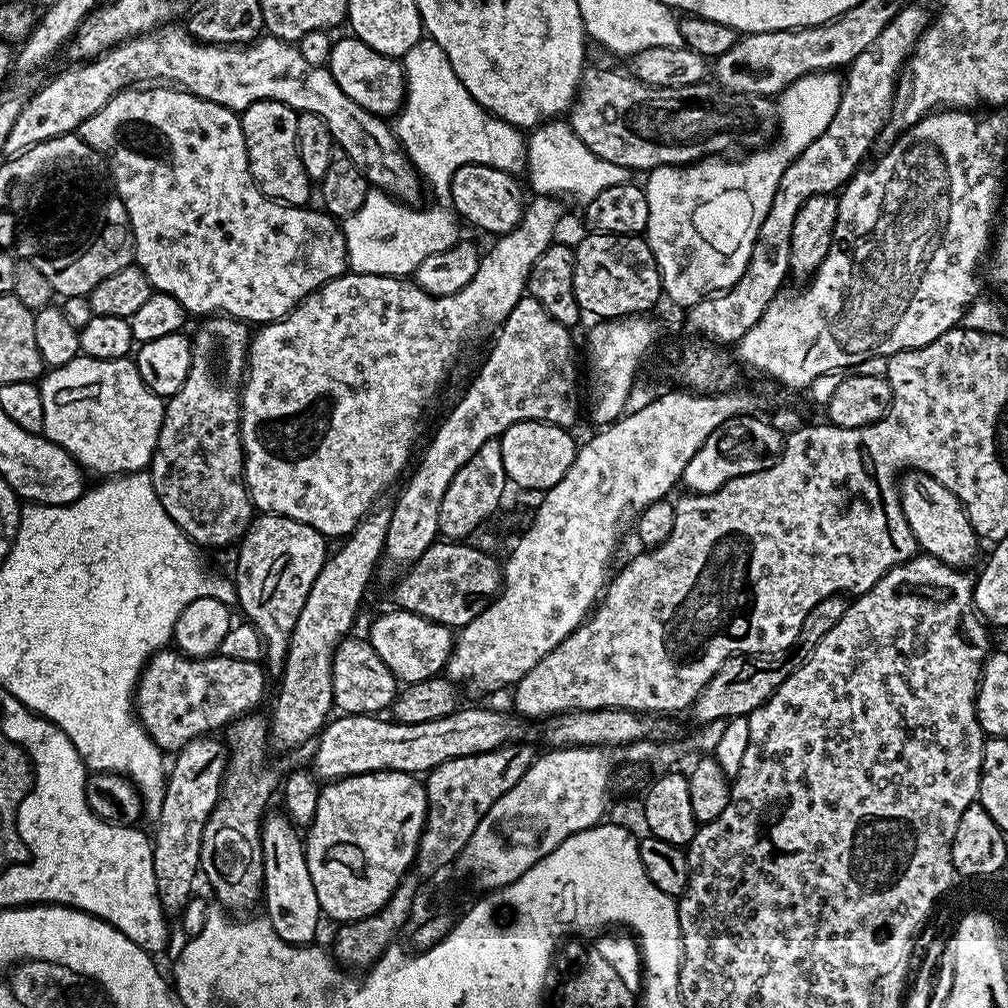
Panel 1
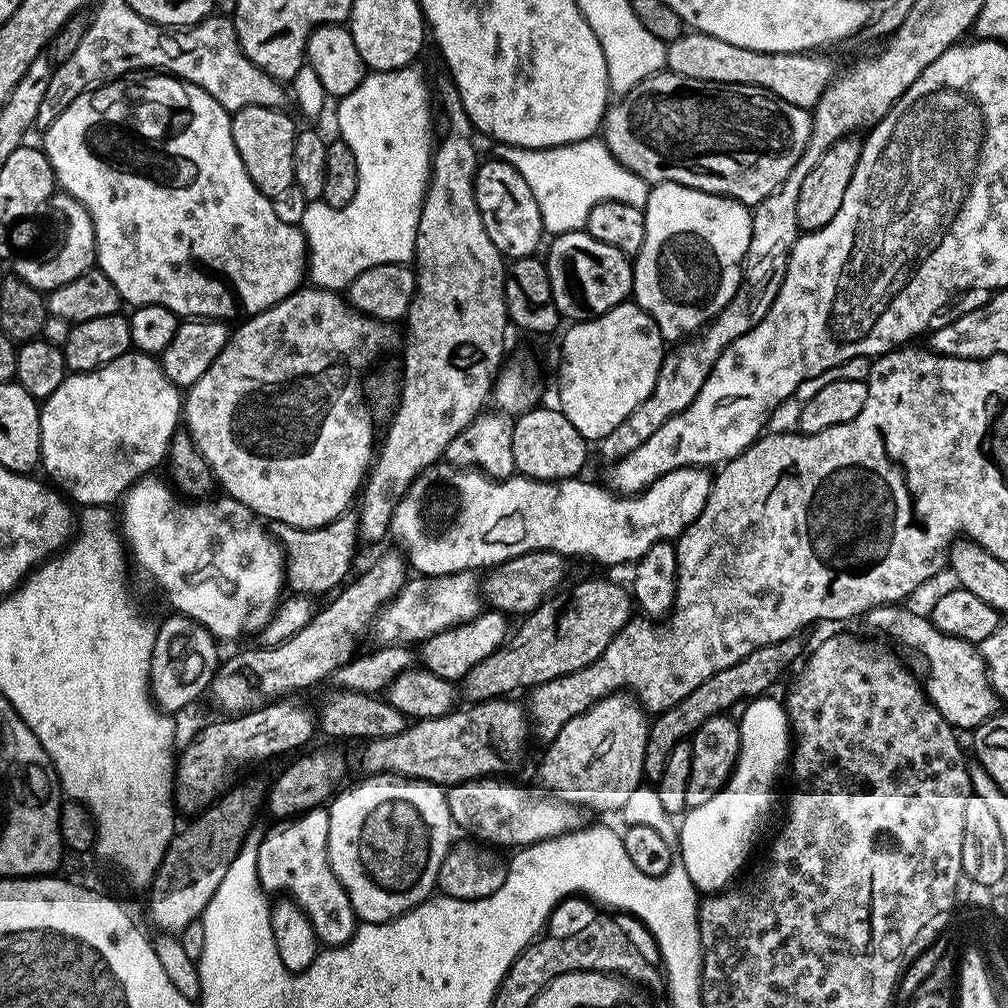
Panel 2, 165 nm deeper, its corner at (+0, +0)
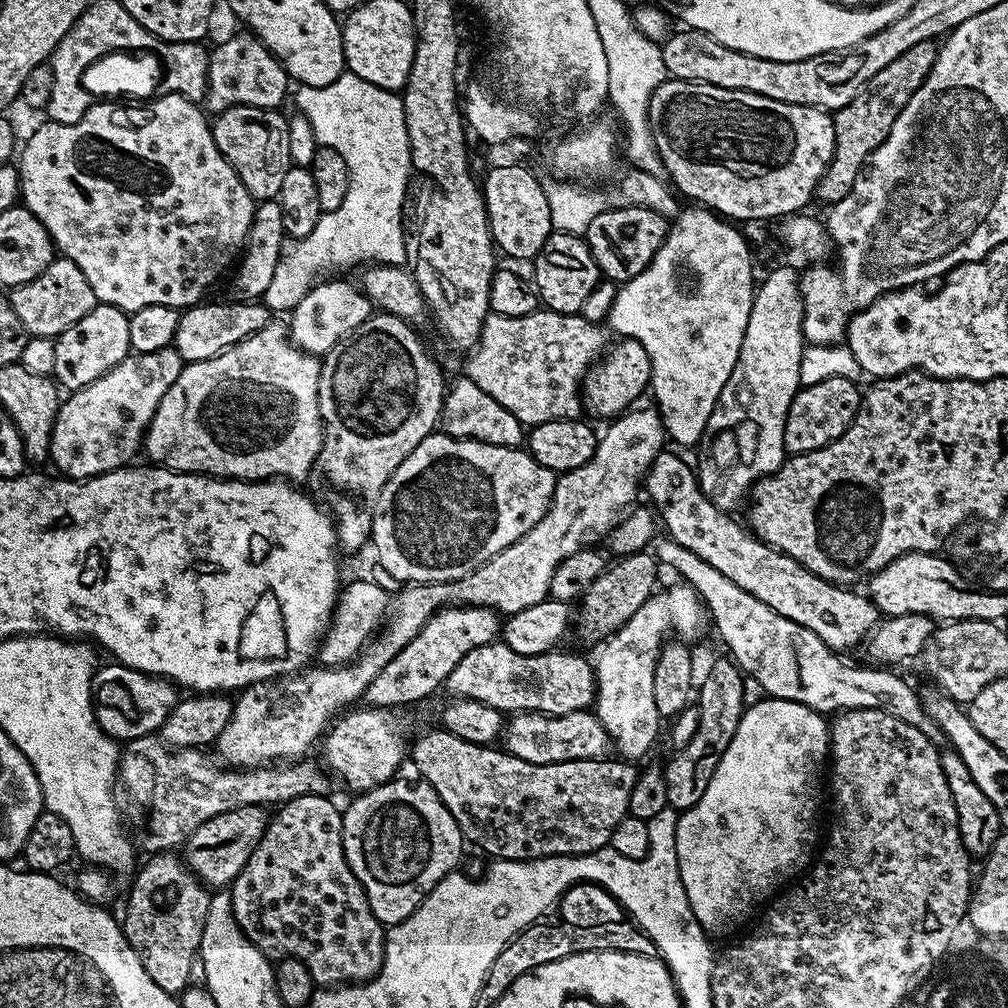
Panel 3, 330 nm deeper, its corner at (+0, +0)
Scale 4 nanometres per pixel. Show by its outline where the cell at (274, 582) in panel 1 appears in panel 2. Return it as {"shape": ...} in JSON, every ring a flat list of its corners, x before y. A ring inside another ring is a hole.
{"shape":[[352,514,340,516,321,528,289,528,276,524,274,535,284,550,284,579,293,593,317,598,323,592,332,594,349,579,352,559,356,556,356,544,361,543,360,525]]}

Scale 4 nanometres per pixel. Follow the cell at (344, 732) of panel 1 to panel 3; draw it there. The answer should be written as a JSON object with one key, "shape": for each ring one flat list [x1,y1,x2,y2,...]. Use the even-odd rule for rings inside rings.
{"shape":[[245,804,242,808,218,814,198,826,198,830,194,830,191,836,187,837,188,849,182,852,183,859,192,873,200,877,205,885,216,890,231,885,252,857,252,851,268,828,270,816,264,812,267,811,259,804]]}

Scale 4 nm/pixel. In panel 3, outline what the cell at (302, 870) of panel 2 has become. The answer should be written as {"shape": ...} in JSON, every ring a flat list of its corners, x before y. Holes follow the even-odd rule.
{"shape":[[327,795,323,796,299,796,287,801,279,809,277,816,273,815,268,821,268,828,264,831,263,838,258,846,252,851,252,857,246,862,246,866,240,871,240,875,230,885,232,898,232,913,238,922,240,929,246,934,246,938,262,950,262,954,279,962,285,958,300,960,310,970,313,980,320,986,351,986,361,982,374,980,384,965,384,941,386,939,385,925,378,918,374,918,374,910,370,910,370,902,366,898,366,890,358,882,354,870,350,870,347,856,344,853,344,817,341,809,335,808,328,801]]}

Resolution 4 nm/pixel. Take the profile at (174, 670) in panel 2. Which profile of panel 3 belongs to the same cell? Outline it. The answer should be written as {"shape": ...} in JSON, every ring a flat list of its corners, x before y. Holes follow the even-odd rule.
{"shape":[[108,662,108,665,97,667,92,677,92,702,96,709,98,726,107,736,117,742,137,740,140,736,159,733,160,727,178,703,177,685,158,676,148,676,145,672,135,672,124,664]]}

